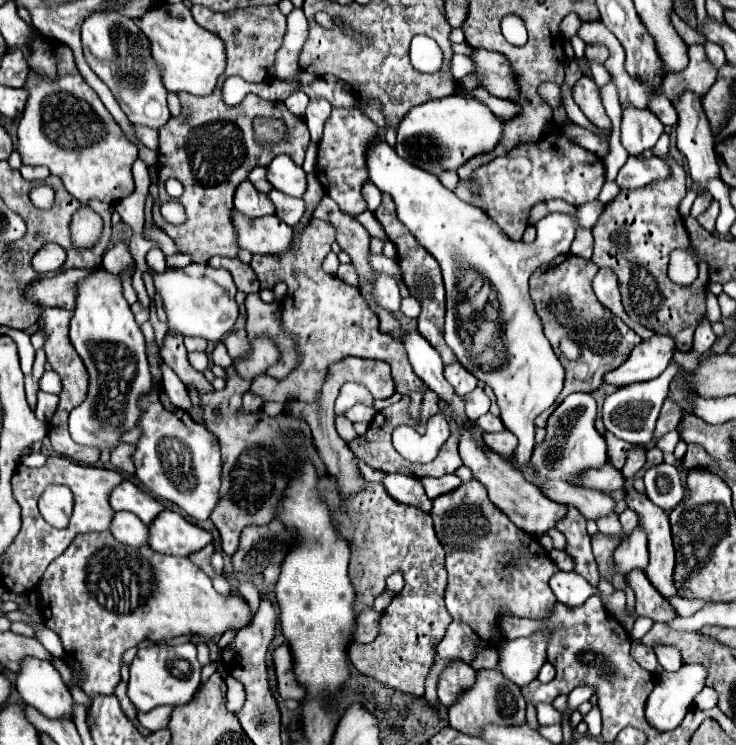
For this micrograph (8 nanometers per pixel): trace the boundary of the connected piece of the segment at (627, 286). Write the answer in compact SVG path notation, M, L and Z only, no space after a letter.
M669 156L665 158L665 162L669 162L669 166L673 168L673 176L669 180L649 184L649 186L637 188L637 190L621 190L615 200L605 204L605 210L593 228L595 242L593 242L593 258L591 260L601 268L607 266L607 268L615 270L615 274L619 278L619 286L621 286L623 306L635 322L639 322L641 326L645 326L653 332L671 334L677 342L677 348L681 352L689 352L693 346L693 332L705 316L705 288L709 282L709 272L707 272L707 264L699 262L699 276L689 286L679 286L679 284L671 282L667 276L669 254L675 248L689 248L689 236L685 232L683 218L679 214L679 202L685 196L685 170L681 166L677 166L675 160L671 160Z

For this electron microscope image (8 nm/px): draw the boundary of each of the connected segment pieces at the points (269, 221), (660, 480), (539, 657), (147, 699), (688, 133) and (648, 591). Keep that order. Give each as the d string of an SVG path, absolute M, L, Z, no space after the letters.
M233 210L233 226L237 232L237 244L251 254L281 254L289 250L291 226L277 216L247 218Z
M657 464L645 470L645 492L653 504L671 512L685 496L681 474L673 464Z
M535 632L529 638L507 640L499 650L499 672L519 688L537 678L545 658L545 632Z
M191 642L181 646L153 644L149 648L141 648L135 660L131 662L129 674L131 676L127 684L127 696L139 712L149 712L163 704L171 704L171 706L187 704L197 692L201 680L201 664L197 660L197 648Z
M683 90L673 100L673 106L675 106L677 114L679 114L679 122L677 122L677 148L685 154L685 158L689 162L691 178L701 184L699 194L703 194L703 192L707 192L709 178L719 178L719 162L717 162L717 154L713 150L715 136L713 136L713 132L709 128L709 120L705 116L705 110L703 110L699 94L695 94L693 90Z
M645 572L629 574L629 586L635 592L635 610L639 616L647 616L653 622L671 622L679 618L675 608L655 590L653 584L649 584Z

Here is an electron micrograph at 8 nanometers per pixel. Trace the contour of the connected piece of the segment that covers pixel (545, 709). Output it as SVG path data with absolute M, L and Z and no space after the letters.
M537 704L537 718L541 726L551 726L551 724L561 724L563 714L549 704Z

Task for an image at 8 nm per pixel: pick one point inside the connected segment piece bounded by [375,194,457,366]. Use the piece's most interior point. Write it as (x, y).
(421, 273)

